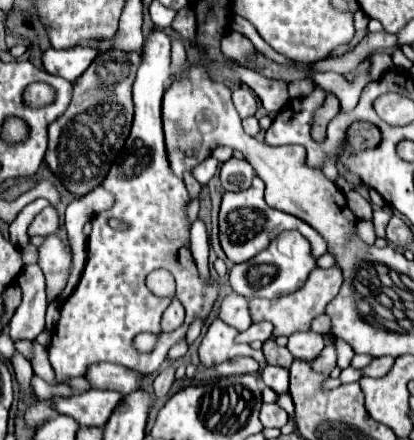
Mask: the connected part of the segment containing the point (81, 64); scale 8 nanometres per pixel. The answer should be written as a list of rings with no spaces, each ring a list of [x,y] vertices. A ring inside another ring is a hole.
[[[75,46],[67,50],[55,50],[49,48],[43,54],[43,66],[47,72],[61,76],[69,82],[75,82],[87,68],[89,64],[97,58],[99,50],[85,48],[85,46]]]

